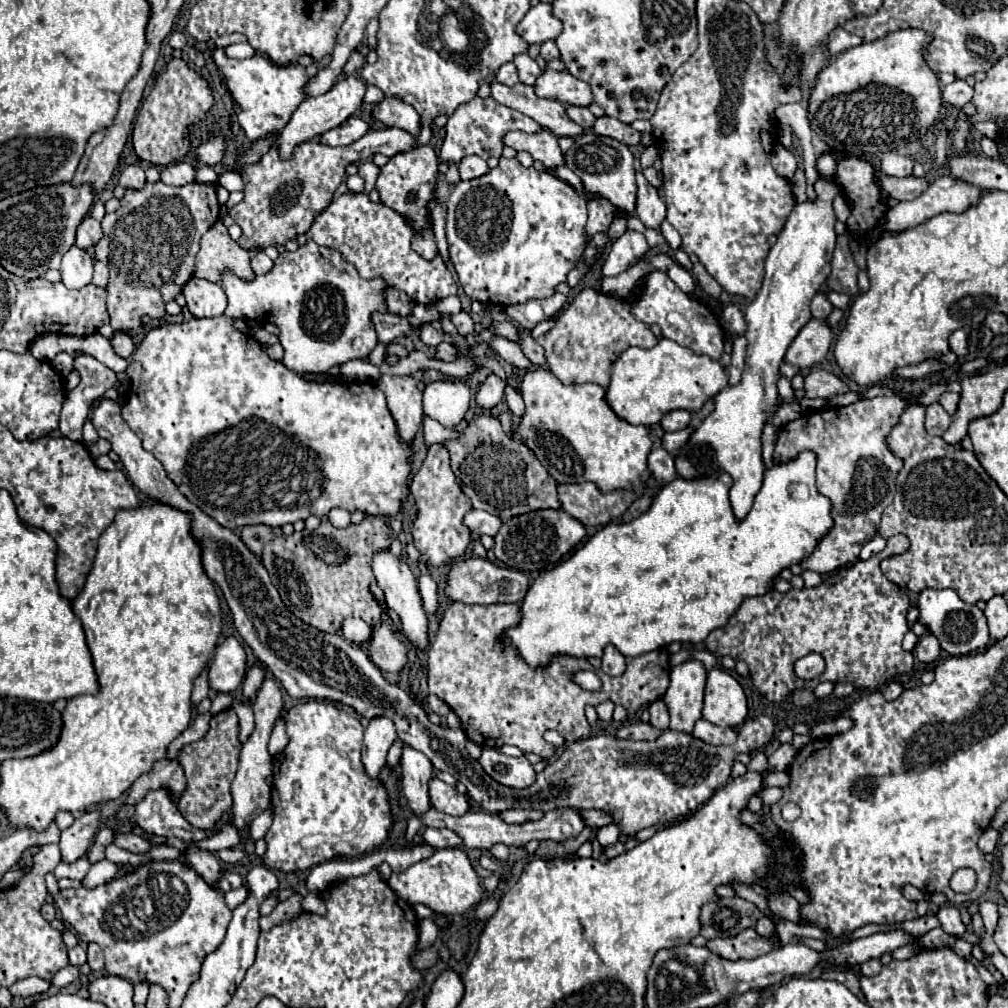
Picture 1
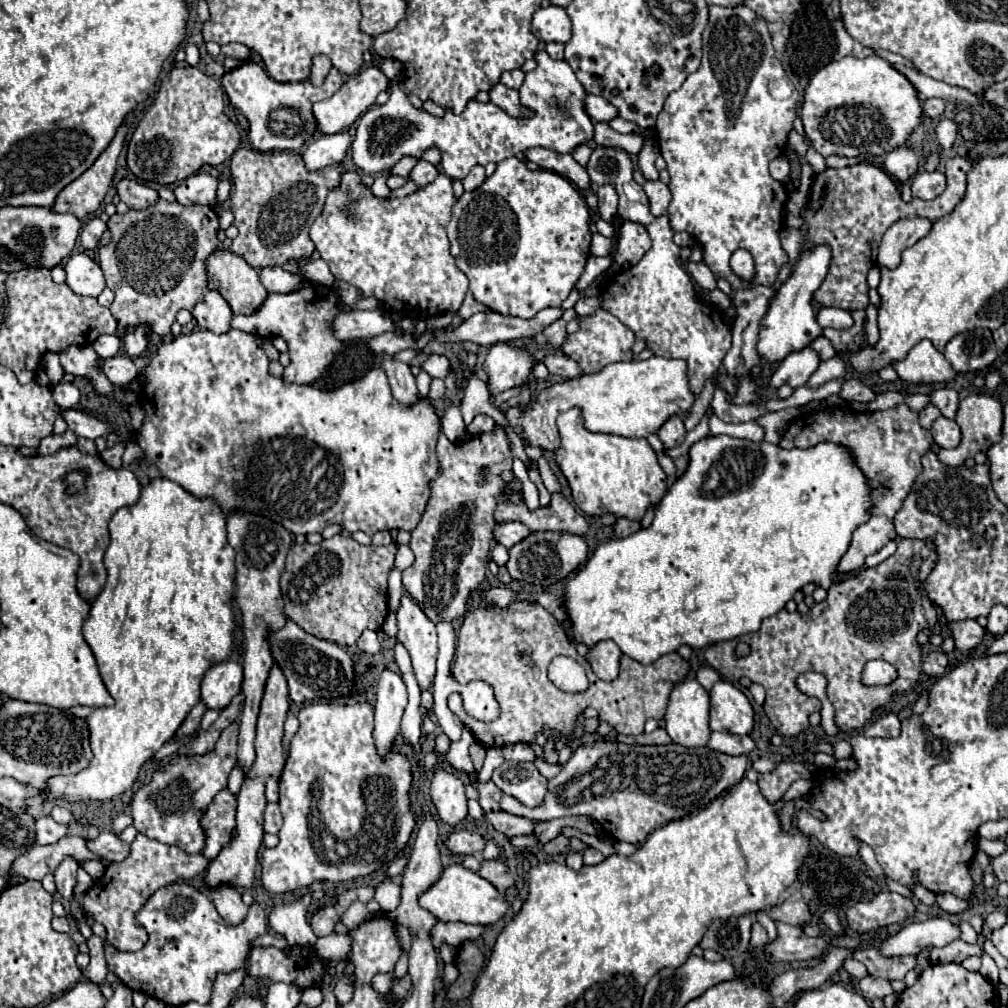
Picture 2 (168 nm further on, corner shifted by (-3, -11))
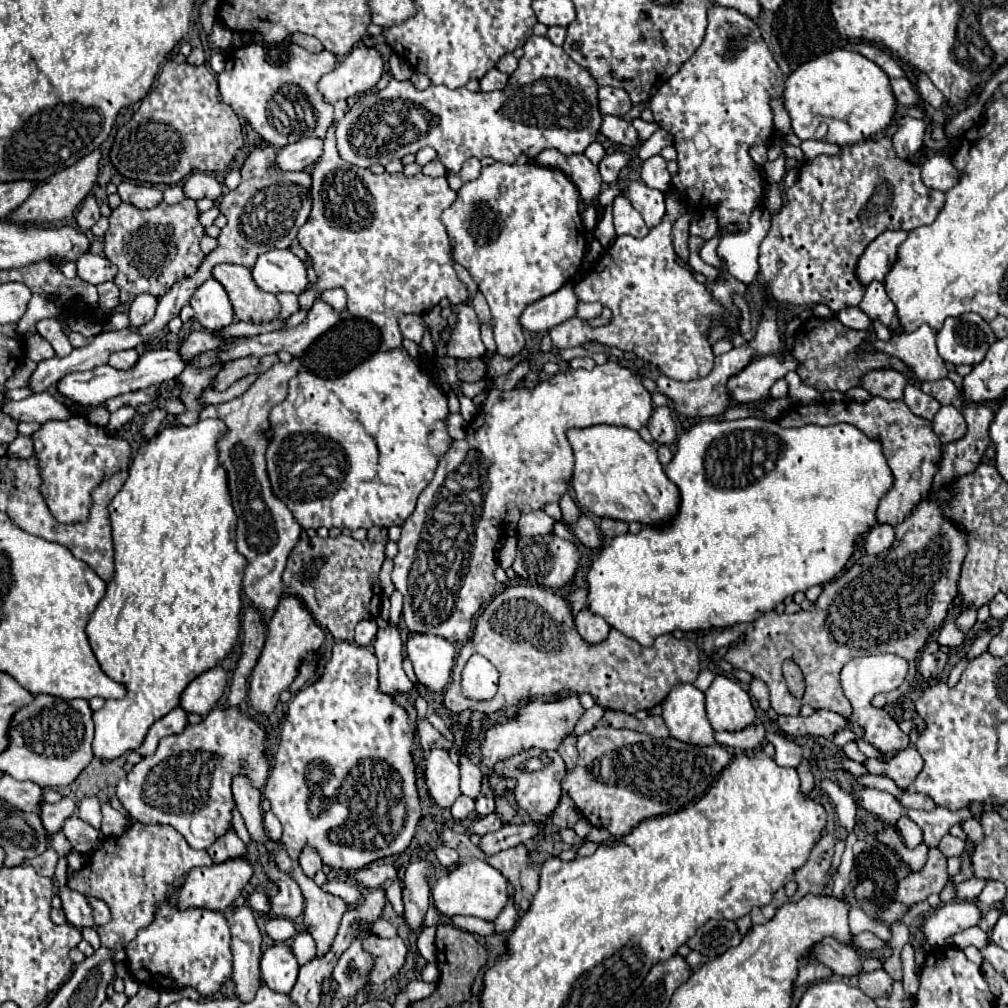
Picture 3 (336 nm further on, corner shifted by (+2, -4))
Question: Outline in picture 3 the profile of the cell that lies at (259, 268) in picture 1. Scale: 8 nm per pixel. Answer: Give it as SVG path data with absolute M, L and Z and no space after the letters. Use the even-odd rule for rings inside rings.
M271 249L259 255L251 275L255 285L267 293L301 295L307 287L307 267L291 249Z

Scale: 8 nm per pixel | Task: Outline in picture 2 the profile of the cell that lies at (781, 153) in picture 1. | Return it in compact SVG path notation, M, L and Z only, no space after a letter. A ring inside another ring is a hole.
M786 156L774 158L770 162L770 176L778 182L788 182L790 180L790 160Z

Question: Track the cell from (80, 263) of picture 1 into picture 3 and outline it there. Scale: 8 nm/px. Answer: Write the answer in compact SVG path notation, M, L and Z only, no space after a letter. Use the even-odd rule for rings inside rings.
M85 253L77 261L77 275L91 285L99 285L103 281L113 281L117 275L117 267L103 255Z

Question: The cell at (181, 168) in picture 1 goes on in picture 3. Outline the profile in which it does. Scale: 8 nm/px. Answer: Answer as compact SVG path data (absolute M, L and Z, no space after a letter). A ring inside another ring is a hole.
M191 173L187 179L185 179L185 183L183 183L183 187L185 187L185 195L189 197L189 199L211 199L211 201L215 201L221 193L223 193L223 187L221 187L221 183L213 177L213 175L209 175L209 173Z

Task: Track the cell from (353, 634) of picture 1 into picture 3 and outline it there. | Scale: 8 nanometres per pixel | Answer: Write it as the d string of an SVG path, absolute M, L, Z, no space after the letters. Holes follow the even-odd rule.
M363 619L355 627L355 643L367 647L373 643L375 633L377 633L377 623L373 619Z

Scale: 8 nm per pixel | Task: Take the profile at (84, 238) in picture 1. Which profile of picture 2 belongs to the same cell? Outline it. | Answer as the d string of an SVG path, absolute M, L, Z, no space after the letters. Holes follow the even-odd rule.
M92 218L80 232L80 242L86 250L94 250L98 248L98 242L102 238L102 234L106 232L106 224L100 218Z

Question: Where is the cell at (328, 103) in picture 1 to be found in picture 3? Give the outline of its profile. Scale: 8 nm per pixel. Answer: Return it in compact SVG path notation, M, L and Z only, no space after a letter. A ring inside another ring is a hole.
M355 45L349 55L319 81L327 101L349 99L375 87L383 75L383 55L375 47Z

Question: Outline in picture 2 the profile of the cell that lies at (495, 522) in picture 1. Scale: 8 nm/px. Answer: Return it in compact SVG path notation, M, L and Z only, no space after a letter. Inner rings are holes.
M504 522L504 524L496 524L492 534L494 534L494 540L506 548L512 548L512 544L520 542L524 536L528 536L528 528L520 522Z

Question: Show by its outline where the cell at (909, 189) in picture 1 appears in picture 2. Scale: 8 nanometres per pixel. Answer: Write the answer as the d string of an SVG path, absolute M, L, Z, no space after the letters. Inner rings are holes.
M920 172L912 182L912 196L920 200L934 200L946 188L946 178L942 172Z

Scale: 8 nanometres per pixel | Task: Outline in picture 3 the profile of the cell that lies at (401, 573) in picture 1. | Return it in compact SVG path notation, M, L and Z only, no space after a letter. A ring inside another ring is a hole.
M407 635L407 657L413 663L415 677L433 693L443 693L451 681L451 669L455 665L455 647L443 637Z

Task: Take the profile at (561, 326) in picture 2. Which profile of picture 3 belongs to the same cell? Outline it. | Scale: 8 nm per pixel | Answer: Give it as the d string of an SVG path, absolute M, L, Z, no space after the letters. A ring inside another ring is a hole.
M667 195L665 205L667 213L655 229L643 239L617 235L597 267L575 285L581 301L599 301L611 309L611 323L593 327L585 319L563 321L549 331L553 347L569 349L587 343L617 347L635 353L637 359L677 381L693 381L711 373L715 355L707 341L707 329L711 329L709 319L721 317L723 309L711 301L707 287L693 279L689 267L679 265L671 245L671 227L679 217L679 201Z

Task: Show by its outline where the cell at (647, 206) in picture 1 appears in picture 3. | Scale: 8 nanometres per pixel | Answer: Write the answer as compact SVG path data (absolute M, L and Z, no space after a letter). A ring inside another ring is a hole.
M653 155L643 163L641 169L641 179L653 187L659 189L663 193L667 193L671 189L671 175L667 171L667 161L661 155Z

